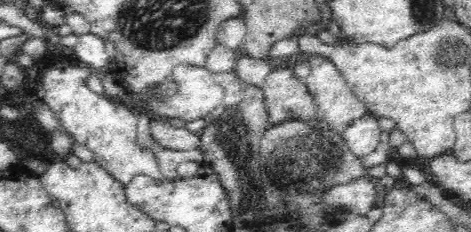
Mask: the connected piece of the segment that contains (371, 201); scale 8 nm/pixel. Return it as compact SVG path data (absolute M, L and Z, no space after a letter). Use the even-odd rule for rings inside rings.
M365 174L363 178L347 182L345 186L333 186L319 202L327 202L329 206L347 206L353 212L367 216L375 206L379 206L381 200L381 192L377 192L375 184L375 178Z

